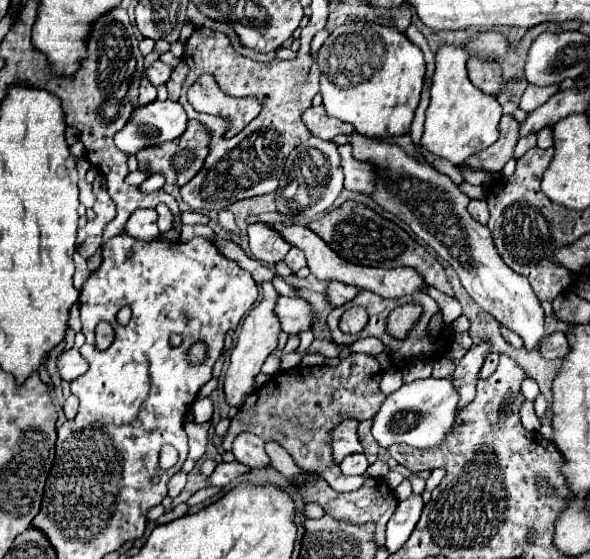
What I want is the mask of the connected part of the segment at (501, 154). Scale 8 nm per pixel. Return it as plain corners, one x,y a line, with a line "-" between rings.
503,115
499,121
499,133
501,133
499,139
491,147
485,147
477,155
471,155
463,163
459,163
459,167
471,167
475,171
481,169
487,173
499,173
503,169
503,165
511,159
513,149
519,141
517,127
519,127
519,123
511,115

